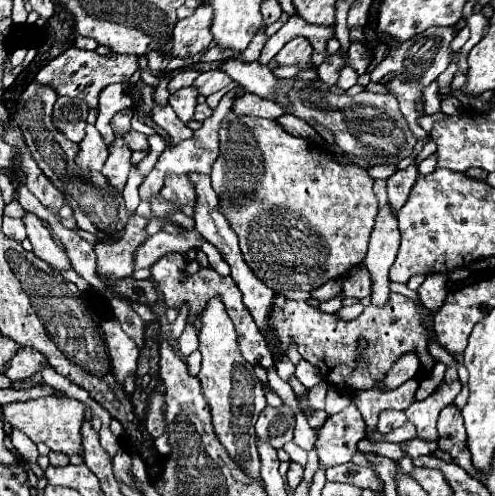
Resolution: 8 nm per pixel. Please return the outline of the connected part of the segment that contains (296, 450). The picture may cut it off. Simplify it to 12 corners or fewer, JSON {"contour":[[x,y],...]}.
{"contour":[[285,442],[283,450],[293,462],[305,466],[307,452]]}

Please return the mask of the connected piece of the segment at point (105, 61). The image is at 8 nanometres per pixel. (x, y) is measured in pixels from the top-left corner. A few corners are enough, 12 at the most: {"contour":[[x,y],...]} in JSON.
{"contour":[[69,48],[35,80],[97,106],[99,92],[129,82],[135,56]]}

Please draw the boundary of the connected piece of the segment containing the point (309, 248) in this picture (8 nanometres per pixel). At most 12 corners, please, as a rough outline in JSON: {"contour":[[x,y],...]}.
{"contour":[[229,114],[213,190],[273,292],[365,260],[367,170]]}

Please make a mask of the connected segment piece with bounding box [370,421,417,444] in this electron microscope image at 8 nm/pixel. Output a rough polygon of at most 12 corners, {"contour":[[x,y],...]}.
{"contour":[[411,422],[386,435],[376,430],[370,439],[374,442],[399,444],[416,437]]}

